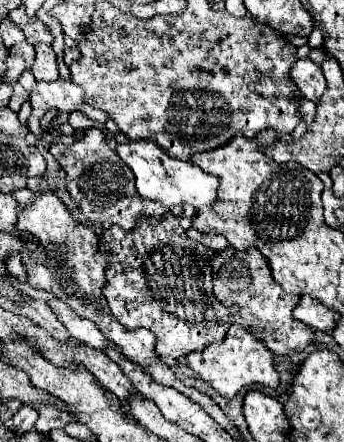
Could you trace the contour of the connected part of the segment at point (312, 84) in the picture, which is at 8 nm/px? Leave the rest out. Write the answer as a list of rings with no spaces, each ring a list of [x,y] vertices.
[[[297,59],[293,63],[293,67],[291,67],[291,81],[313,103],[317,103],[319,97],[325,91],[325,81],[323,81],[321,67],[315,65],[311,59]]]

